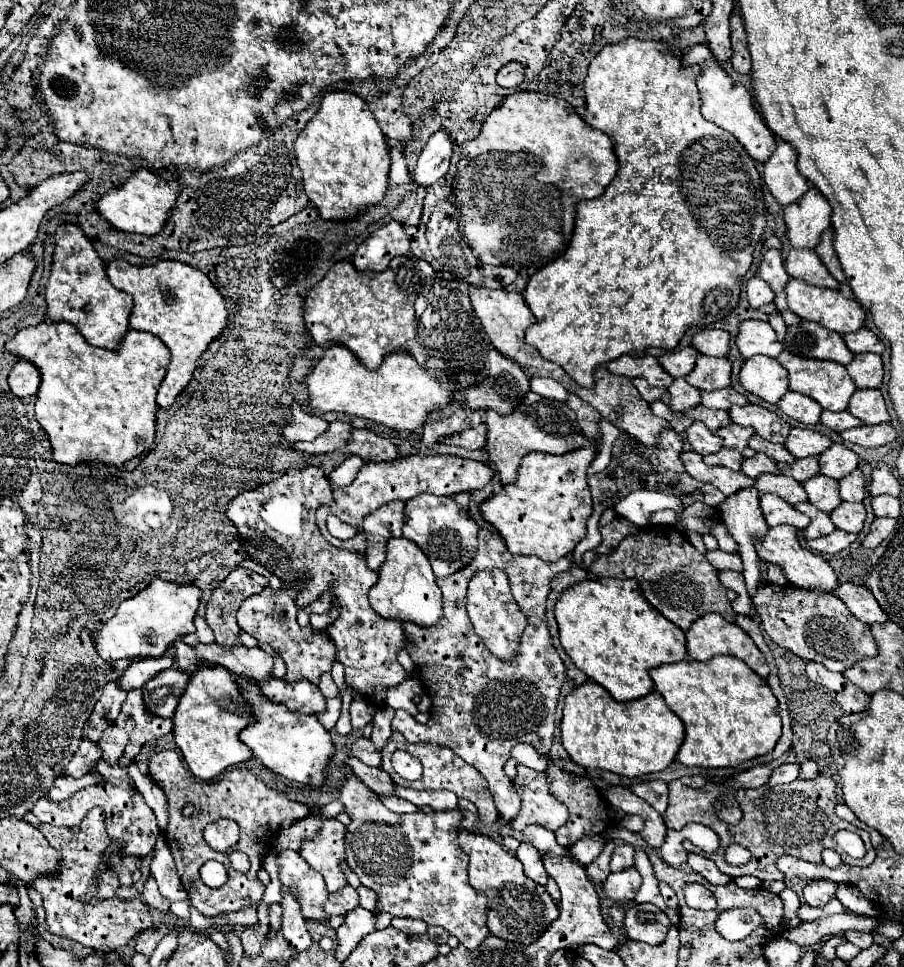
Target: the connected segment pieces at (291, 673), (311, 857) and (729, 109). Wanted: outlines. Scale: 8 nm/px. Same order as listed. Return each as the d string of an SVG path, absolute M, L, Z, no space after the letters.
M284 583L282 589L274 591L266 587L262 593L248 597L236 613L240 629L250 633L254 639L264 641L276 649L276 653L286 663L286 681L310 681L318 685L320 675L332 669L336 661L336 645L326 631L318 631L314 627L300 627L296 621L296 595L300 587L296 583Z
M324 819L318 837L304 839L298 851L304 861L324 877L328 893L346 885L344 873L338 867L344 859L344 829L346 827L338 819Z
M694 45L688 49L688 53L684 53L682 57L684 65L700 65L702 75L700 75L700 93L702 93L702 115L716 123L718 127L722 127L724 131L732 133L748 151L748 155L758 161L758 163L766 163L770 159L770 155L776 149L776 137L772 135L772 131L768 131L768 127L764 125L760 113L756 111L756 107L752 105L752 95L748 93L748 89L742 83L736 83L734 79L730 79L726 75L726 71L714 61L710 49L706 45Z

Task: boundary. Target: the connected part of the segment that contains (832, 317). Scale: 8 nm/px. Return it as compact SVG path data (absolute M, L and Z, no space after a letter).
M790 279L788 287L786 287L786 295L788 295L788 307L792 313L796 313L800 319L806 321L816 321L822 327L836 331L840 335L852 333L856 329L860 329L864 325L864 309L856 299L846 299L838 289L822 289L816 285L808 285L802 279Z

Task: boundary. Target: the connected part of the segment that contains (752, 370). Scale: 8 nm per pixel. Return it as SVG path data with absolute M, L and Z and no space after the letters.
M750 357L742 363L740 383L748 393L766 403L778 403L788 391L788 373L772 357Z

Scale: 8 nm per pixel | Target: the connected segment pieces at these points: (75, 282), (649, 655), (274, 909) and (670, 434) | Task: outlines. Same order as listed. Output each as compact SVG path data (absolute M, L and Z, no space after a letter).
M60 225L56 229L56 249L54 265L46 285L48 317L52 321L72 323L82 337L94 345L116 351L122 343L128 327L128 317L132 313L134 301L130 295L116 291L108 281L106 269L98 253L94 251L90 239L82 233L78 225Z
M584 579L560 595L554 615L568 657L616 701L648 695L654 689L648 675L652 667L686 659L684 633L644 599L632 579Z
M278 903L271 904L268 908L270 918L270 933L268 938L274 937L276 931L279 931L282 924L282 907Z
M666 427L666 429L662 429L660 441L658 441L656 447L672 447L672 451L678 451L678 449L680 449L680 453L682 453L684 441L680 439L680 435L678 435L676 431L672 431L670 427Z

